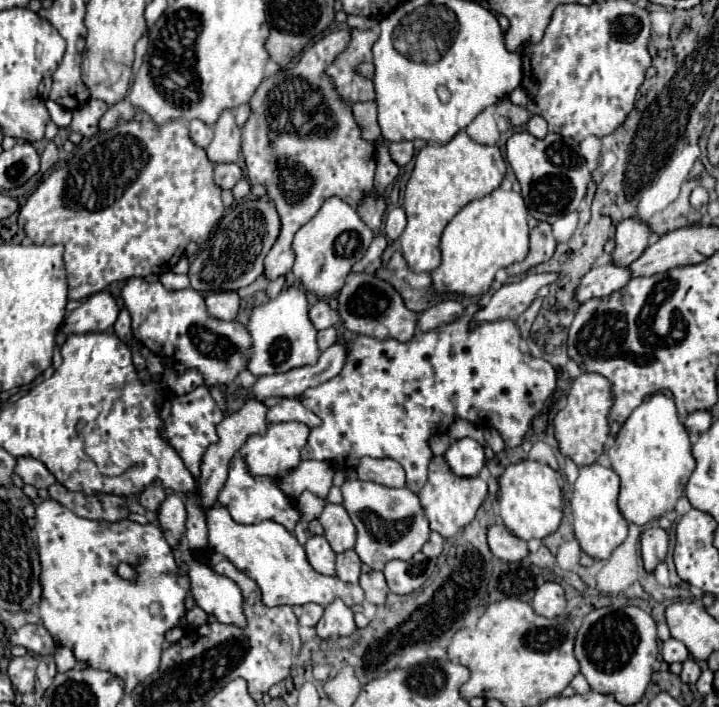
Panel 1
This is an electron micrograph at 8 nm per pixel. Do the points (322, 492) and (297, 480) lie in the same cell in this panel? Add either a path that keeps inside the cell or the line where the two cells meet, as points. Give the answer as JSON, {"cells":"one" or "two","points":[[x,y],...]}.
{"cells":"one","points":[[299,479]]}

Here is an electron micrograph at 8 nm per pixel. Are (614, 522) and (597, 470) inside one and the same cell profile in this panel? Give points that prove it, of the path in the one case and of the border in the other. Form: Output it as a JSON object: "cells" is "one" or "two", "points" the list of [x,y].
{"cells":"one","points":[[595,498]]}

